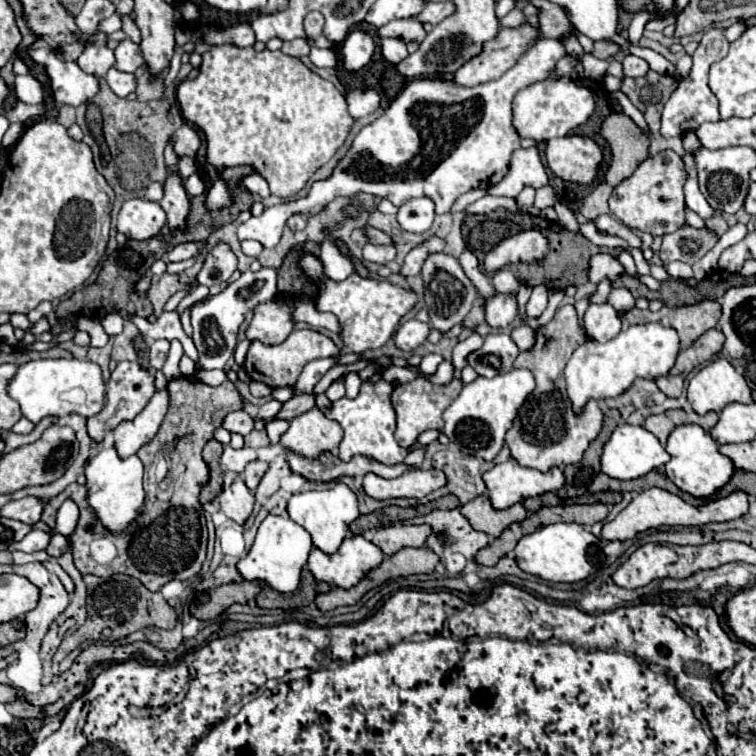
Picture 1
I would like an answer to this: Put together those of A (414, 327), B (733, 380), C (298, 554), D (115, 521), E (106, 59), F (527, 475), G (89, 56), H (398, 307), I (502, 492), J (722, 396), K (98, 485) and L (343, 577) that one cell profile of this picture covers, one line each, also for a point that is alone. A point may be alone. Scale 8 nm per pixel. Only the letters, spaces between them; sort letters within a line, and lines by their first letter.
A
B J
C
D K
E G
F I
H
L

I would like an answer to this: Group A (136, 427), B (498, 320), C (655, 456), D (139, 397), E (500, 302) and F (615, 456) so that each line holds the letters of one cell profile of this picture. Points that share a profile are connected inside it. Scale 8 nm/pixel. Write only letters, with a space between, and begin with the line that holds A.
A
B E
C F
D

